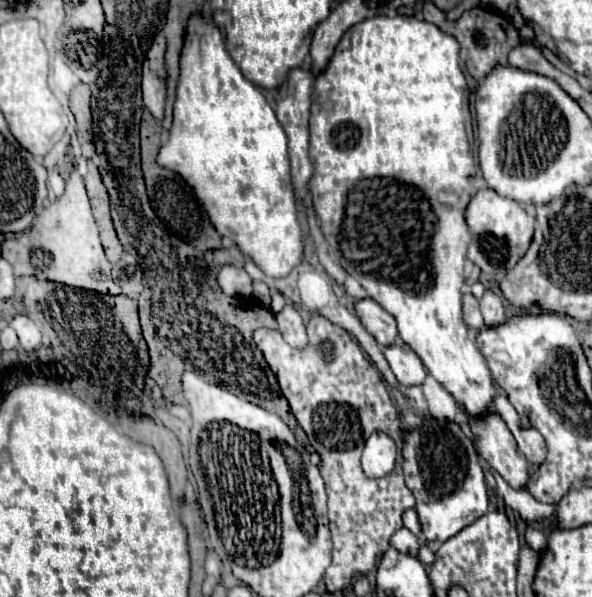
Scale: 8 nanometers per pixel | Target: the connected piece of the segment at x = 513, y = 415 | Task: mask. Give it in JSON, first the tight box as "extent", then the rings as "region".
{"extent":[494,393,547,465],"region":[[[498,393],[494,399],[494,409],[504,417],[506,425],[513,434],[520,451],[522,451],[532,465],[540,465],[546,460],[547,449],[544,449],[542,435],[533,427],[525,428],[520,422],[516,409],[510,405],[504,393]]]}

